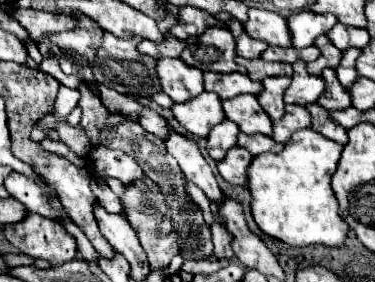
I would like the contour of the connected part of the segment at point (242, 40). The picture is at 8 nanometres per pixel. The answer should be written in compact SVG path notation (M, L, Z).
M232 18L228 22L228 28L236 38L238 56L242 56L242 58L260 58L260 54L268 48L268 44L264 40L254 40L252 36L246 36L246 30L242 28L242 24L238 24L238 20Z

